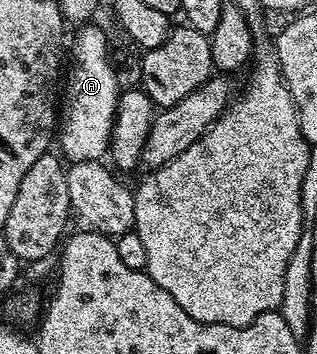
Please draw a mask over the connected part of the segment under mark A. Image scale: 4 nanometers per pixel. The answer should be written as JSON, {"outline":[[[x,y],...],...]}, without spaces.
{"outline":[[[82,25],[77,28],[78,36],[74,39],[74,48],[68,51],[68,66],[64,71],[64,87],[66,96],[60,99],[60,118],[56,124],[56,143],[62,146],[61,154],[70,163],[80,161],[98,161],[109,152],[111,138],[114,134],[114,117],[117,113],[118,96],[120,94],[120,75],[114,72],[114,63],[110,60],[110,43],[106,35],[98,27]]]}

